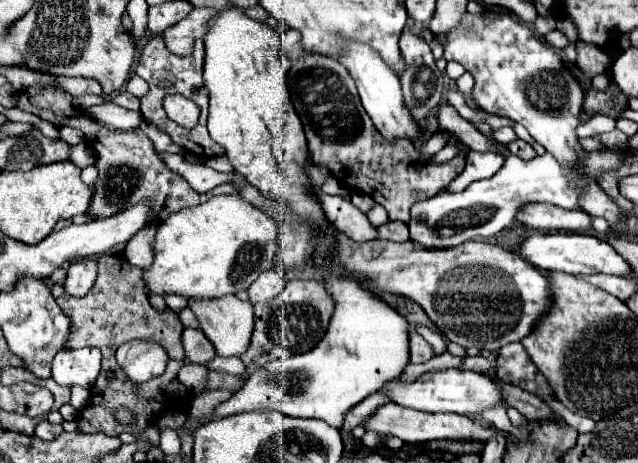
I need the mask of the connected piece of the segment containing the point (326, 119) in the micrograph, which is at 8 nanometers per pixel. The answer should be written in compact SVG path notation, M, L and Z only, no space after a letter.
M286 29L282 35L280 53L290 61L286 89L304 125L312 161L316 165L328 167L344 187L370 195L388 211L392 221L398 219L408 223L412 203L436 195L464 171L464 157L434 163L432 157L426 157L410 141L388 143L384 137L380 137L378 129L360 103L354 79L350 77L348 69L334 59L304 53L298 31Z

